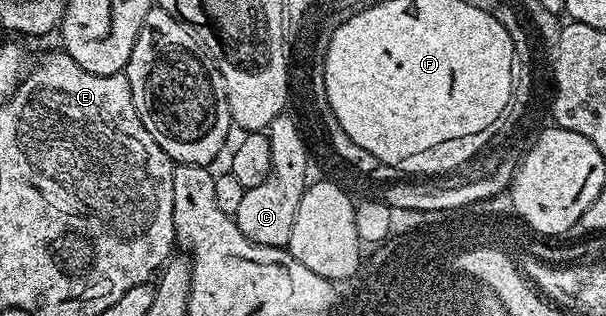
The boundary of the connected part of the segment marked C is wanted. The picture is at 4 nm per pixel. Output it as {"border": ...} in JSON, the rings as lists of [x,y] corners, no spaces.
{"border":[[[274,121],[269,127],[268,136],[272,147],[270,170],[264,183],[256,183],[256,187],[247,189],[234,221],[252,243],[281,249],[290,244],[292,223],[296,223],[296,207],[300,207],[300,199],[306,190],[306,172],[311,171],[312,160],[306,153],[306,146],[298,141],[298,134],[290,121]]]}

